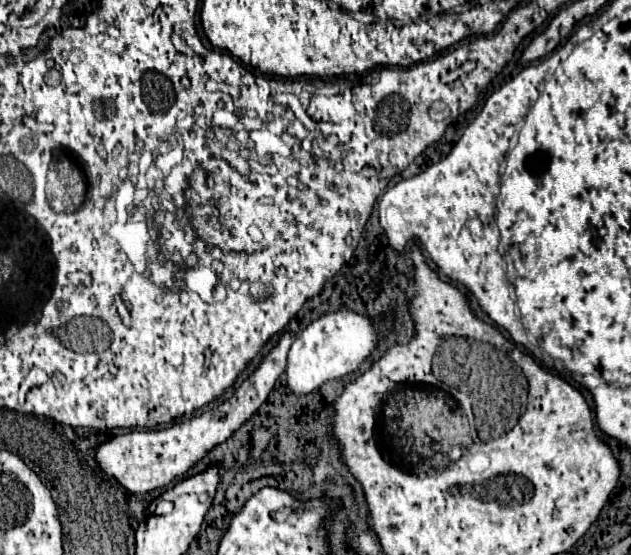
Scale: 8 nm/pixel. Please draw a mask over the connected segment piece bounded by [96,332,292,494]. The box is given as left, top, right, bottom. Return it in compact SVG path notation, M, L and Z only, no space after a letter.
M286 332L278 346L264 358L264 362L256 368L256 372L234 392L234 396L214 410L204 412L202 416L194 416L188 422L172 424L162 430L132 430L122 436L114 436L112 440L100 444L96 448L98 464L106 468L110 476L114 476L128 492L144 494L156 488L168 486L172 480L184 476L196 462L200 462L214 446L226 442L242 424L250 420L250 416L264 404L276 380L286 368L286 356L290 350L292 338Z

